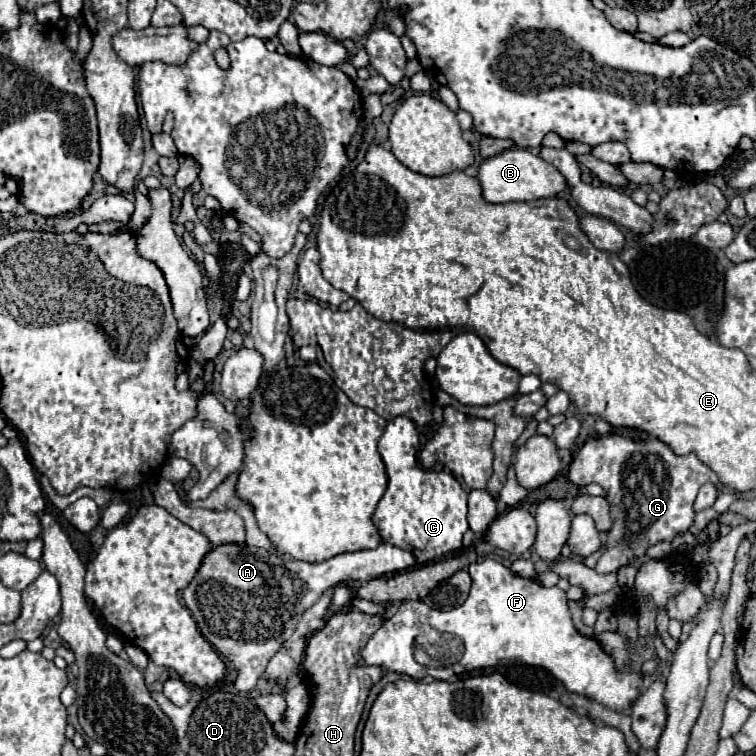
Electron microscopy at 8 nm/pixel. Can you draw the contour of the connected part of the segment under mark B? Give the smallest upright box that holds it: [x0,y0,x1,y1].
[478,149,566,203]

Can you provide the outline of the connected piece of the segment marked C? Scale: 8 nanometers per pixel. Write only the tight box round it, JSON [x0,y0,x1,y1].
[374,417,468,563]

